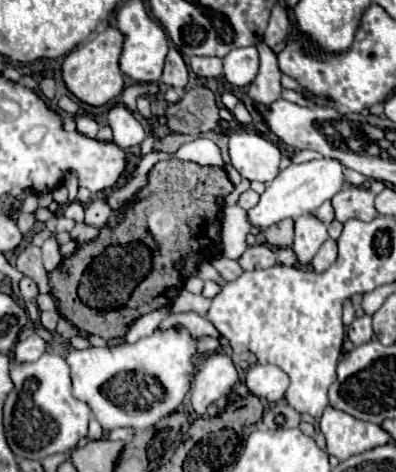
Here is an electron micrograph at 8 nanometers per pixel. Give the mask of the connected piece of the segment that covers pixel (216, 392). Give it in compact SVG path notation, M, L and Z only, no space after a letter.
M218 350L206 356L192 384L192 406L196 414L206 414L206 408L226 394L238 382L236 362L230 354Z

